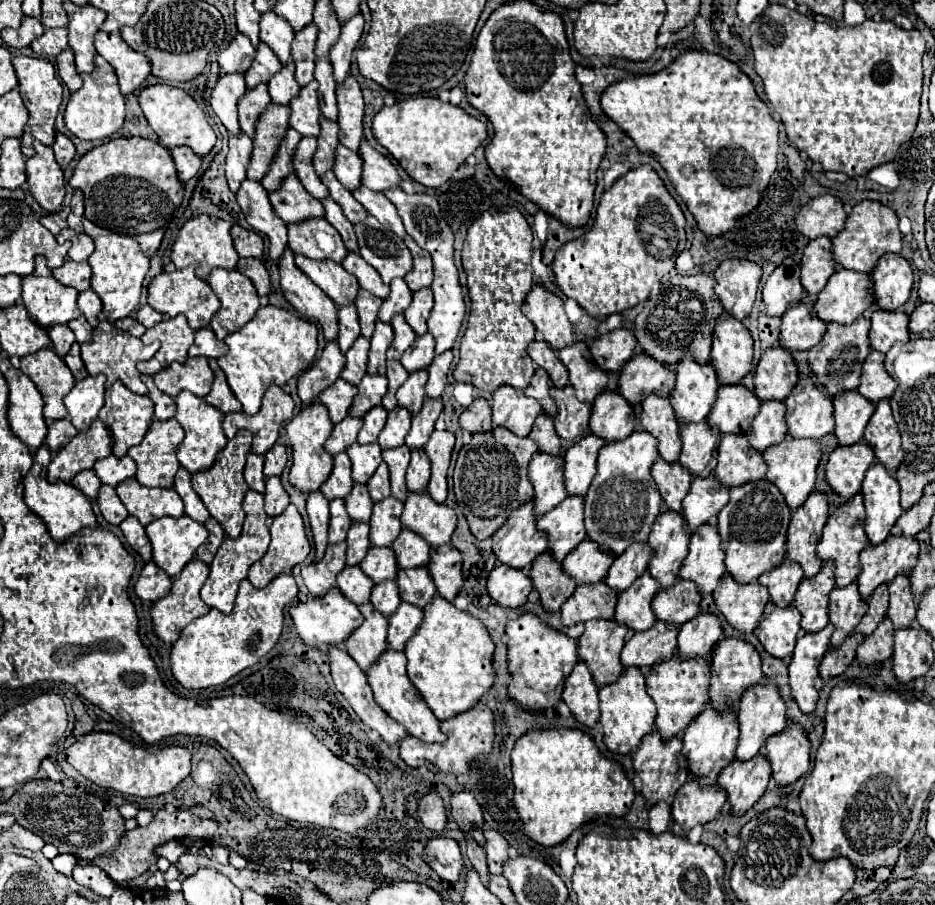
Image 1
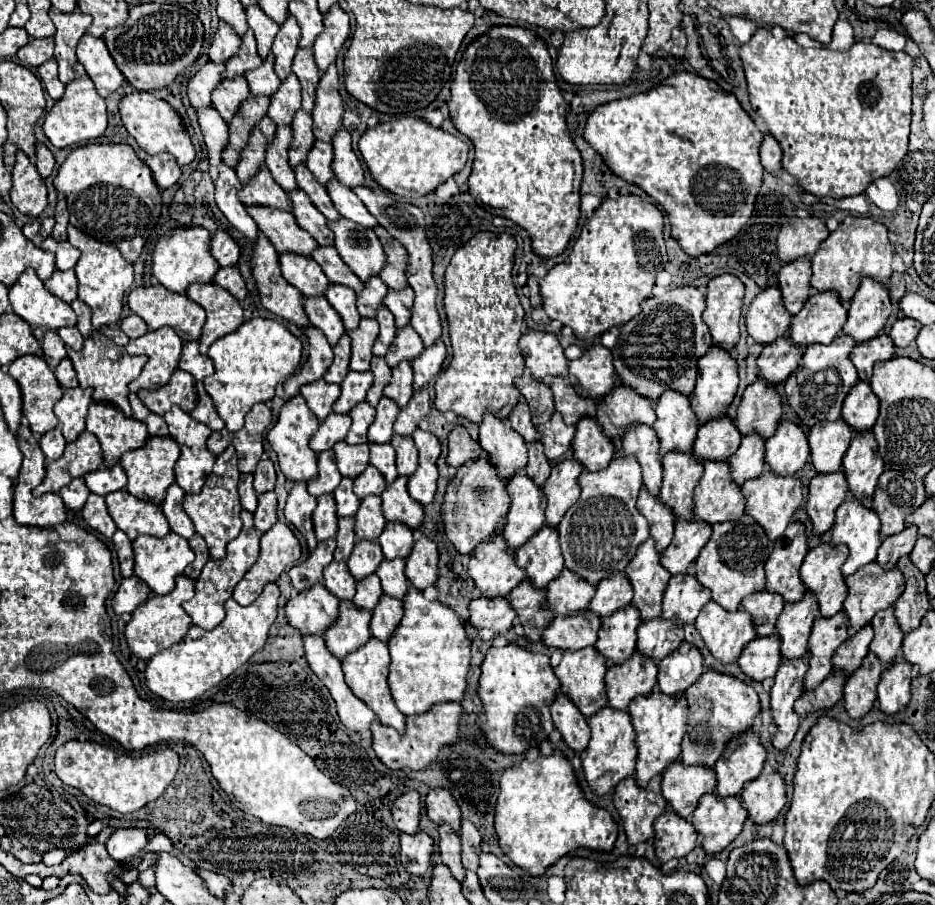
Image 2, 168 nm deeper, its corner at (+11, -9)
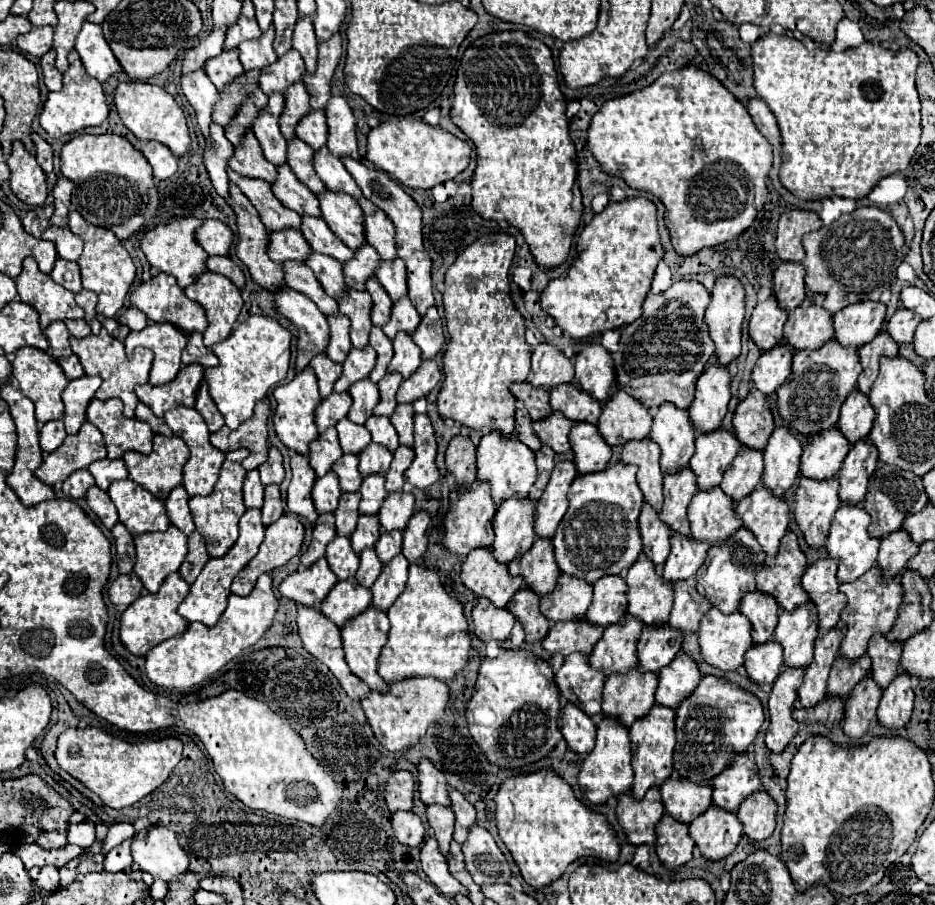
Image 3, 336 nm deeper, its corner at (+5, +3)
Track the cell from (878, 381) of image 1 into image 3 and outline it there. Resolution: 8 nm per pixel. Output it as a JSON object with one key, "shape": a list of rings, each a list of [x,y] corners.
{"shape":[[[853,391],[851,397],[847,397],[847,401],[841,407],[841,417],[837,427],[847,437],[847,441],[855,445],[857,441],[863,441],[869,437],[873,419],[875,419],[875,411],[871,409],[867,395]]]}

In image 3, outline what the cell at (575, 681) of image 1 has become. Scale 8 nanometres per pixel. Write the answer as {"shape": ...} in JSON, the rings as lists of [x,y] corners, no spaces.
{"shape":[[[567,703],[561,709],[559,725],[561,725],[561,733],[567,741],[567,747],[573,753],[585,755],[593,749],[593,745],[595,745],[595,723],[579,707],[571,707]]]}

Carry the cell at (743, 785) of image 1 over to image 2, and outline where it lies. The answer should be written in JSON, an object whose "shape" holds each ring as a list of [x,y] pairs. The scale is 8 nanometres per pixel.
{"shape":[[[715,791],[699,799],[693,813],[693,825],[703,835],[701,847],[711,855],[723,851],[739,833],[747,819],[739,795],[719,797]]]}

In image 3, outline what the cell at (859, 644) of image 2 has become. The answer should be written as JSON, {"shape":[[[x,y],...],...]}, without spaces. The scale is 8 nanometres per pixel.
{"shape":[[[863,655],[855,663],[849,663],[847,659],[837,657],[827,681],[827,697],[839,697],[847,701],[853,687],[869,673],[869,669],[871,669],[871,659],[867,655]]]}

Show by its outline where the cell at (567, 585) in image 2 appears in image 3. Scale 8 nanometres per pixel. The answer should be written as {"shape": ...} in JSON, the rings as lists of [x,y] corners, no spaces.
{"shape":[[[559,577],[557,587],[541,599],[541,613],[549,621],[581,621],[591,605],[593,587],[571,577]]]}

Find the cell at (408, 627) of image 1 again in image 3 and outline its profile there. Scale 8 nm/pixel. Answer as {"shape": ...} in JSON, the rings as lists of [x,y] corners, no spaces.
{"shape":[[[401,553],[383,565],[381,575],[377,577],[377,581],[371,587],[375,607],[387,611],[391,607],[391,603],[395,603],[399,593],[403,593],[403,589],[405,589],[407,569],[409,569],[409,561]]]}

